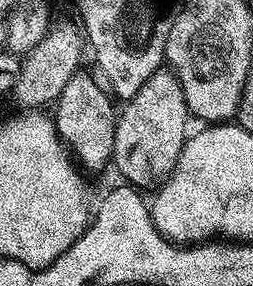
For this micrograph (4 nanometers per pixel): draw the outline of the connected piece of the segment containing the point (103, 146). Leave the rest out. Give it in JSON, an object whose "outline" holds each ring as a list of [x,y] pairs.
{"outline":[[[79,70],[68,79],[68,84],[64,86],[56,101],[54,109],[58,109],[52,112],[52,119],[58,127],[58,136],[71,153],[94,172],[100,171],[105,164],[107,167],[114,154],[116,110],[110,106],[109,99],[111,100],[111,97],[96,86],[89,71]]]}

